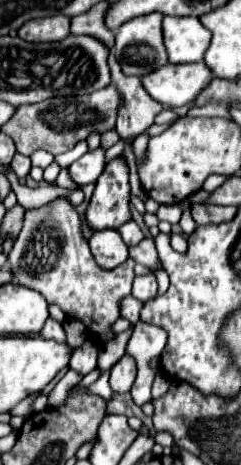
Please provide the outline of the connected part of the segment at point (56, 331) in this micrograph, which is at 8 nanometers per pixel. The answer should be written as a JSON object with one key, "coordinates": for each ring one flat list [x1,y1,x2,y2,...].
{"coordinates":[[49,317,47,323,45,323,45,327,43,327,43,331,41,331,41,337,53,339,53,341,57,341,57,343,65,343,65,331,63,331,63,325,57,323,57,321,53,321,53,319]]}

